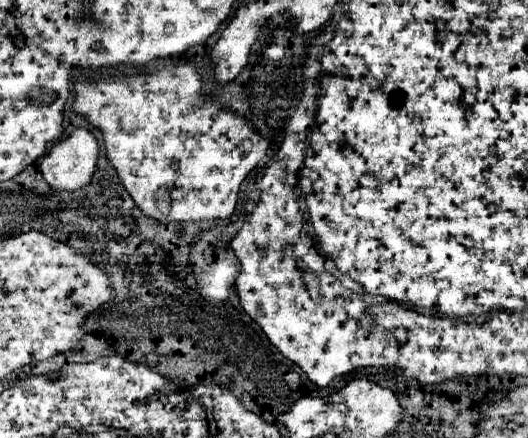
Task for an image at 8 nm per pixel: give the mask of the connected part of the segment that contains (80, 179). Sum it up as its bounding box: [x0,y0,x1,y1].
[41,129,99,191]

